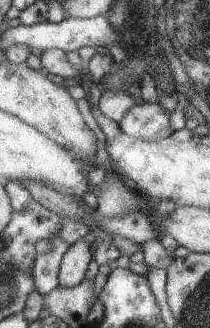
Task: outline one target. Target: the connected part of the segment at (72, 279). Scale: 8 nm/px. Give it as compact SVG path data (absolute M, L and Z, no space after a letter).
M79 238L68 245L62 254L57 271L59 285L67 288L78 285L78 282L84 279L86 266L90 261L90 244L85 240Z

